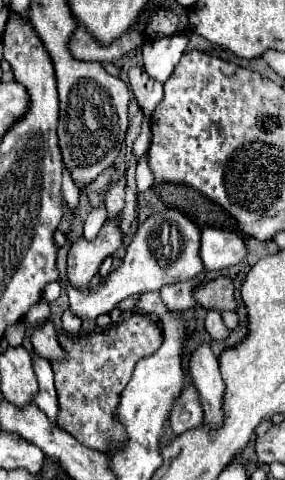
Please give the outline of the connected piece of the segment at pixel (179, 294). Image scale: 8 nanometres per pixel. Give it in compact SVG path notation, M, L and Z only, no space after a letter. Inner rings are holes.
M198 273L192 281L184 281L184 283L174 283L174 285L164 285L164 289L160 289L160 295L162 295L162 301L170 307L170 311L186 311L186 309L192 309L196 305L196 299L194 299L194 289L198 285L204 285L208 279L206 279L206 273Z

